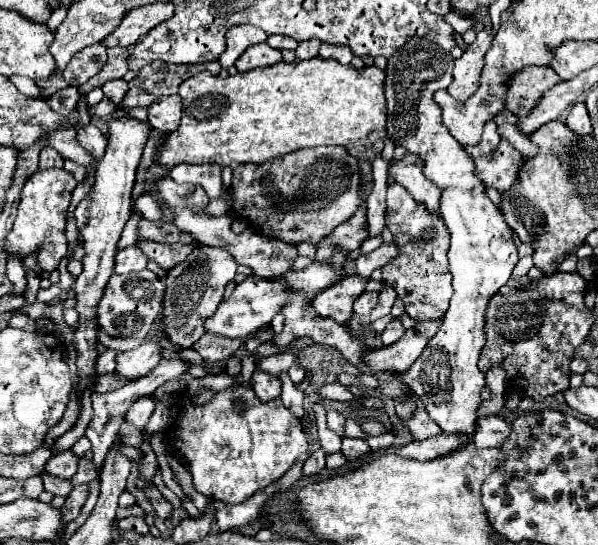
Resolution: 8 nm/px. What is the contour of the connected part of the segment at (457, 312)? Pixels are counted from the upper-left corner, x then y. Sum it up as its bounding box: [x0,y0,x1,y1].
[385,38,519,436]

